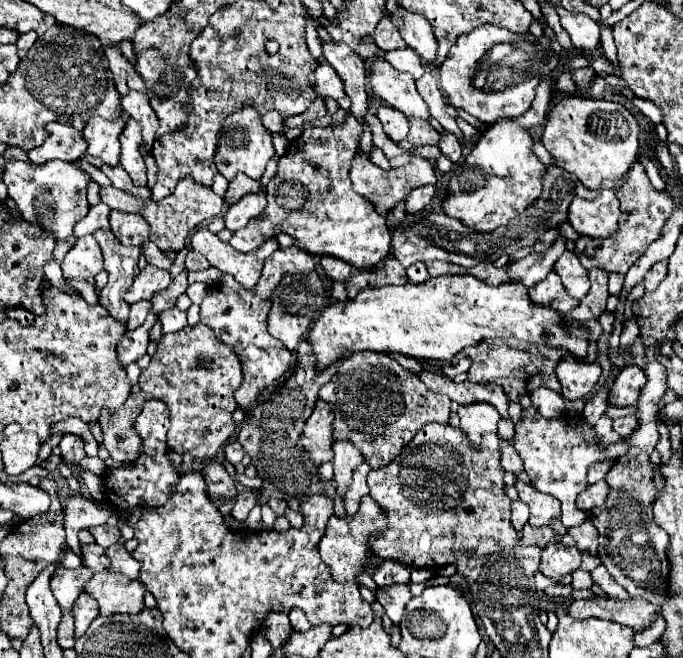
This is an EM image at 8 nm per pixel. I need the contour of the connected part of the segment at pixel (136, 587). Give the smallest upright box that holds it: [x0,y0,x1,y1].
[83,572,145,616]

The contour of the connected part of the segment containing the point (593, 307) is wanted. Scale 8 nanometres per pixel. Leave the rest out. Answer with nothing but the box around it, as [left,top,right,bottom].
[569,268,609,322]

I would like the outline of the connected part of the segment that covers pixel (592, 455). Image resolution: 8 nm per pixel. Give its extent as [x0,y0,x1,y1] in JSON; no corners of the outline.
[513,406,629,528]

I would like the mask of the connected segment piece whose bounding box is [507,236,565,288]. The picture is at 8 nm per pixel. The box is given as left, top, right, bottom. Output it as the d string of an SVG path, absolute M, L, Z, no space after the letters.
M559 236L559 238L555 240L555 244L553 244L551 248L547 248L545 252L541 252L541 254L533 252L533 254L529 254L529 256L523 258L523 260L511 262L511 264L509 264L509 270L507 270L509 280L511 280L511 282L521 282L521 284L527 286L527 288L535 286L537 282L541 282L541 280L551 272L553 262L555 262L563 252L565 252L565 238Z

